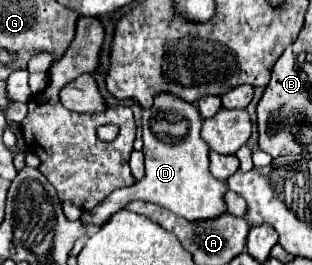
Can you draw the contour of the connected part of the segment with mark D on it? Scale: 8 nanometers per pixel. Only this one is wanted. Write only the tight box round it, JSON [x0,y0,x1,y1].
[81,93,227,231]

